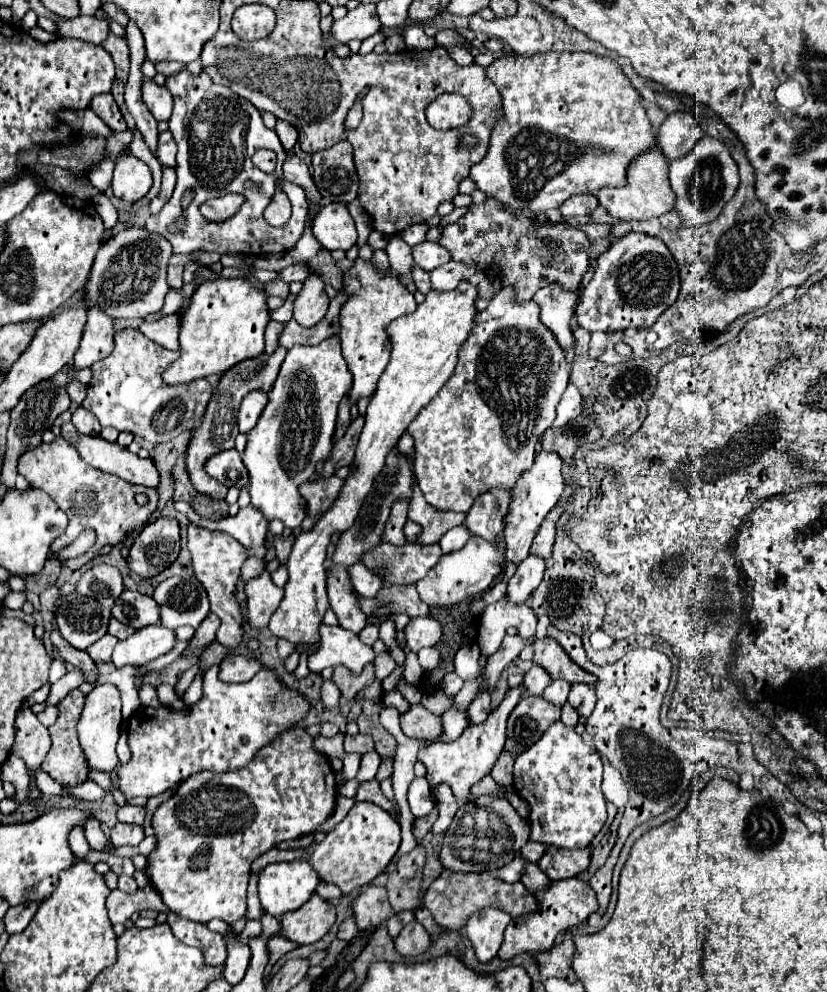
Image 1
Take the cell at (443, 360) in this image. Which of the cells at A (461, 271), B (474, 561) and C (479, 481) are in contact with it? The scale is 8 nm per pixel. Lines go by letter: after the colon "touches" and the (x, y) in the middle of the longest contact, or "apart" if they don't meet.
A: touches (449, 290)
B: apart
C: touches (450, 377)

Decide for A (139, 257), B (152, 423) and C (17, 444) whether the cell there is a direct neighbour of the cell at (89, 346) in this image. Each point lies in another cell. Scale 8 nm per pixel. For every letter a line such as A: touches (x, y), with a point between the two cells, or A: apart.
A: touches (105, 310)
B: touches (109, 354)
C: touches (79, 368)

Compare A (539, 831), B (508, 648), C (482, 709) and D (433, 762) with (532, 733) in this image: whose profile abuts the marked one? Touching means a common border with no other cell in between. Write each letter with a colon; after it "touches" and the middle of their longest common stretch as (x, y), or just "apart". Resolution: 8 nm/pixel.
A: touches (539, 738)
B: apart
C: apart
D: touches (507, 720)

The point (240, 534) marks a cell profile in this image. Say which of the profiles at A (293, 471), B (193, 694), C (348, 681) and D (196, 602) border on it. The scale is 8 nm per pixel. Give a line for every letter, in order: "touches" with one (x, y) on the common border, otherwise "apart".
A: touches (260, 511)
B: apart
C: apart
D: apart

